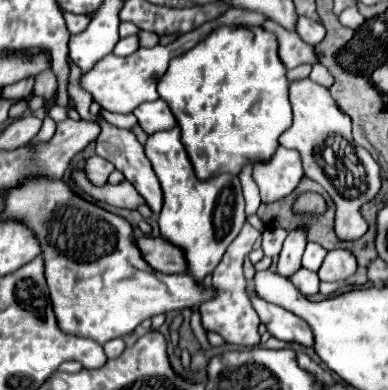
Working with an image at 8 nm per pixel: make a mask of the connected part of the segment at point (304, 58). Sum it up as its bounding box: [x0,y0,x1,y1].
[262,20,318,70]

